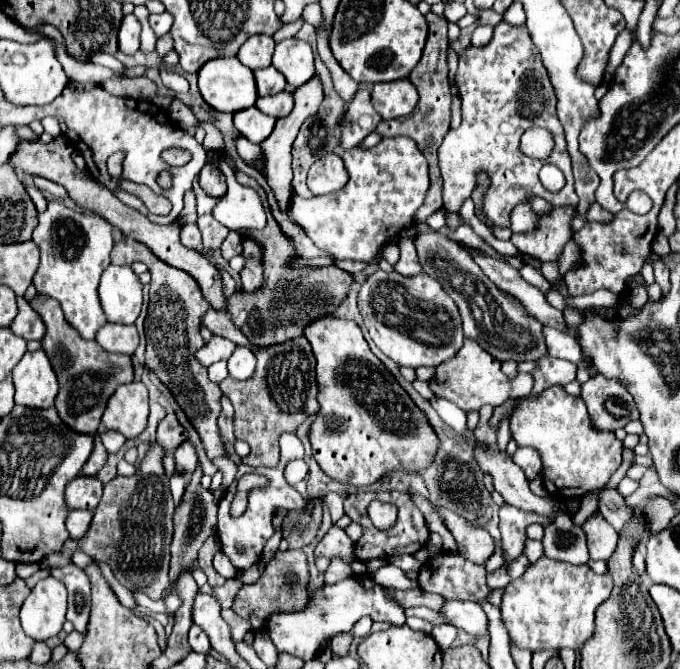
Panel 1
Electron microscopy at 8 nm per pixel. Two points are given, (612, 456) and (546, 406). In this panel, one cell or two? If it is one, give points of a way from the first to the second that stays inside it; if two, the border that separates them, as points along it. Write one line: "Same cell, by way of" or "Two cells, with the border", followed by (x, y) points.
Same cell, by way of (578, 434)

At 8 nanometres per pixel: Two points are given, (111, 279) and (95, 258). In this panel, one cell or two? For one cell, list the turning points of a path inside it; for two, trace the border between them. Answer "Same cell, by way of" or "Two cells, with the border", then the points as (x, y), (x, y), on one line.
Two cells, with the border (107, 323), (106, 315), (104, 314), (104, 311), (102, 310), (99, 301), (97, 289), (102, 274), (104, 273), (104, 270), (107, 270), (111, 263)

